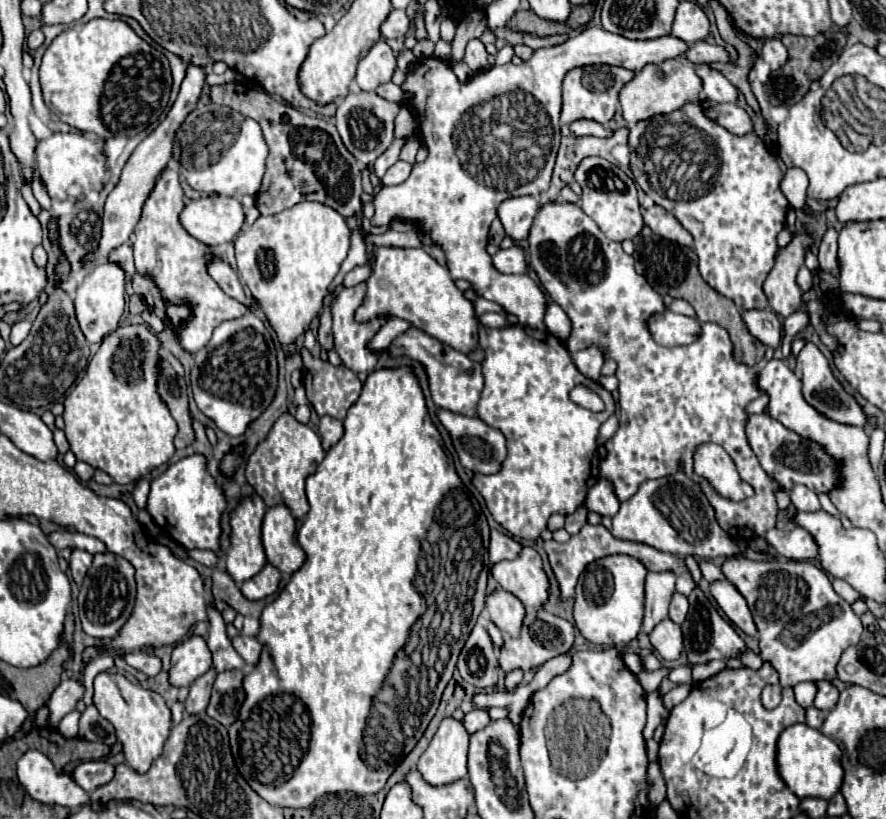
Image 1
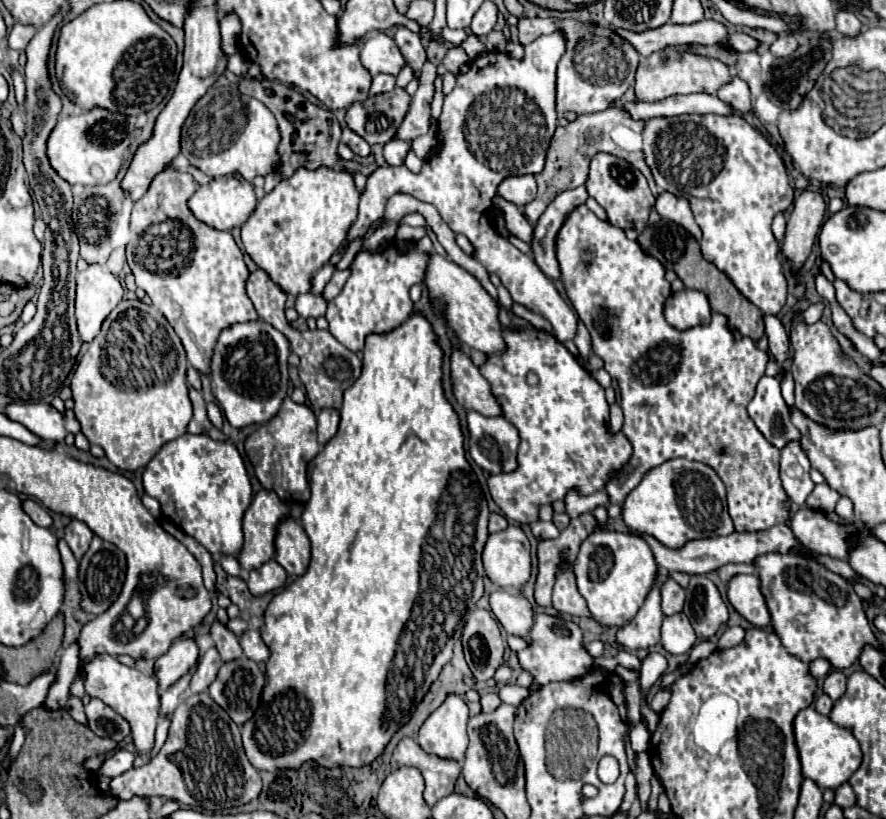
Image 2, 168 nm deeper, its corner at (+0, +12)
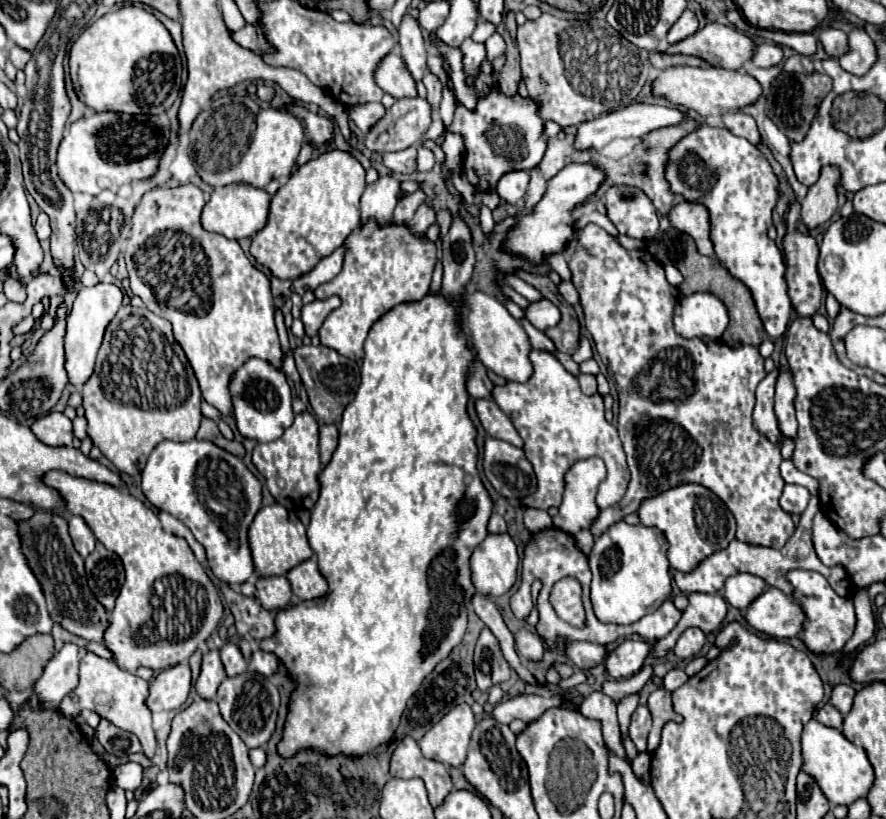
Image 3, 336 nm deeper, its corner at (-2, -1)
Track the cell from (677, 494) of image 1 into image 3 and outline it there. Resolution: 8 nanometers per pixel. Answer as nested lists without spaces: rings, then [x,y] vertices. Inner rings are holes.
[[[682,483],[672,487],[656,497],[648,497],[642,501],[640,509],[640,523],[646,527],[660,529],[668,541],[668,561],[676,571],[692,571],[704,557],[712,555],[714,551],[726,549],[728,543],[734,539],[736,521],[730,509],[724,509],[724,501],[716,497],[710,489],[698,483]],[[728,517],[730,517],[730,533],[728,533]],[[730,535],[730,541],[728,541]]]

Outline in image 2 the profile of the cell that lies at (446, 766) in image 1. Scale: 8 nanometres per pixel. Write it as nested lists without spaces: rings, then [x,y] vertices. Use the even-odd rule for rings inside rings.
[[[450,694],[444,704],[426,718],[416,742],[428,754],[462,762],[468,747],[467,723],[466,702],[460,696]]]

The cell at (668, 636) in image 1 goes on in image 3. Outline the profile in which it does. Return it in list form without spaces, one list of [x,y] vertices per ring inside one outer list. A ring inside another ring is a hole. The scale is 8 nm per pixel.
[[[686,629],[680,635],[680,639],[678,639],[676,647],[674,647],[674,655],[678,659],[688,661],[688,659],[692,659],[692,657],[696,657],[700,653],[704,643],[706,643],[706,637],[704,637],[704,633],[700,629]]]

